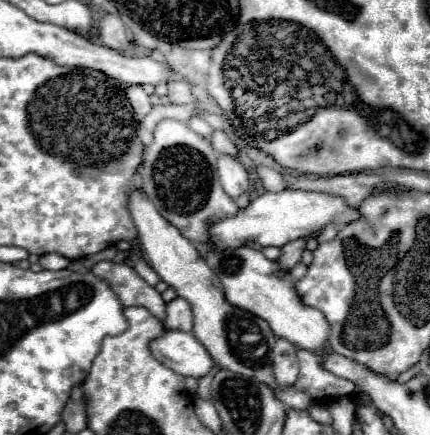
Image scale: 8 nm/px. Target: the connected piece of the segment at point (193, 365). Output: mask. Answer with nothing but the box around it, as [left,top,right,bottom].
[149,330,213,378]

